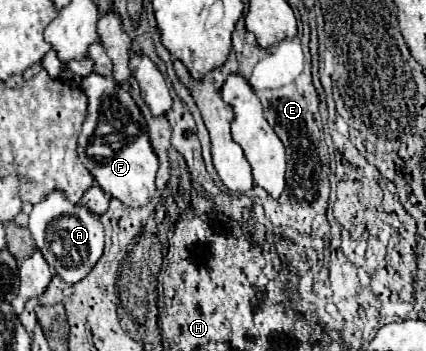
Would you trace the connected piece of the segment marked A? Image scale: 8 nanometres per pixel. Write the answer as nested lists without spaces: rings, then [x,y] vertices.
[[[51,192],[45,200],[33,206],[27,224],[35,248],[43,254],[45,262],[51,266],[51,274],[59,274],[65,284],[81,282],[103,254],[103,226],[99,216],[89,214],[83,206],[73,206],[65,194]]]

